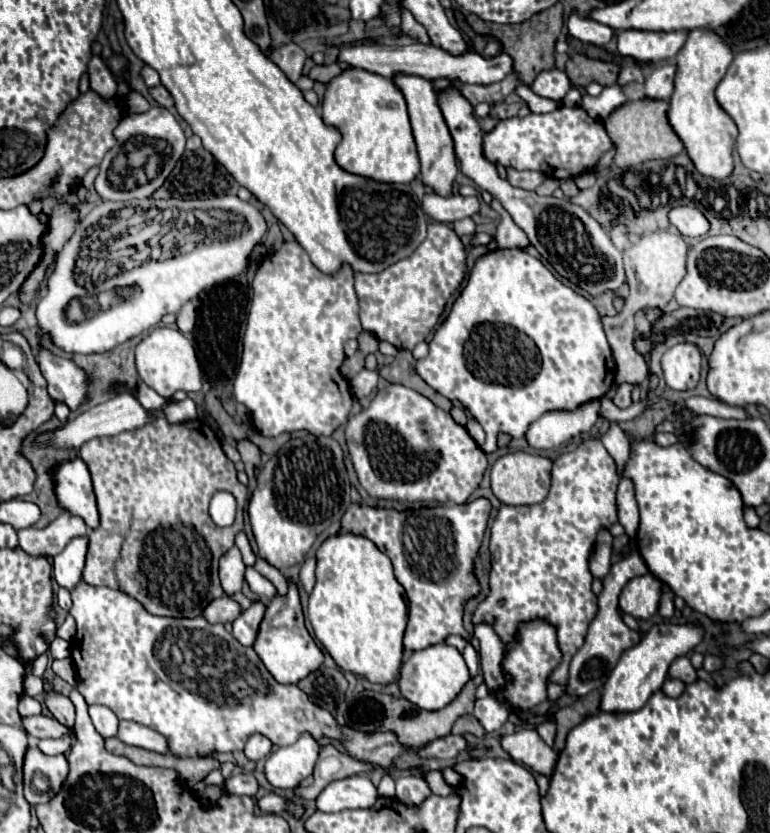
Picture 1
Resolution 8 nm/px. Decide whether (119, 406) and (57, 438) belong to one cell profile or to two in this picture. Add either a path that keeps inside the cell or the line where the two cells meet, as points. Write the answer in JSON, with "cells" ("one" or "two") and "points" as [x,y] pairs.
{"cells":"one","points":[[90,422]]}

